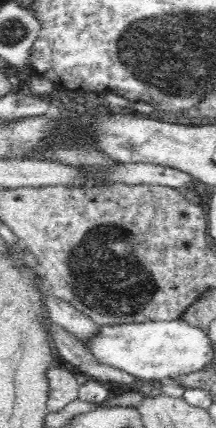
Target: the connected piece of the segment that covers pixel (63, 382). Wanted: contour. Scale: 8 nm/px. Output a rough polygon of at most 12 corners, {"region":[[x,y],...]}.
{"region":[[51,367],[47,371],[47,407],[61,411],[79,400],[76,371]]}

